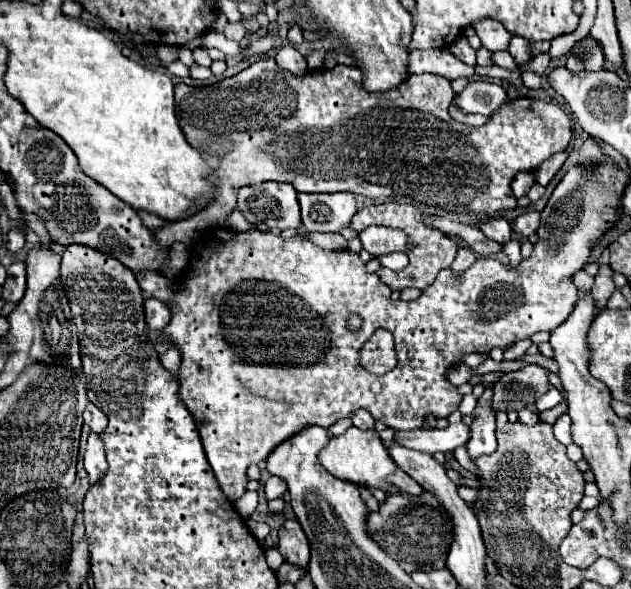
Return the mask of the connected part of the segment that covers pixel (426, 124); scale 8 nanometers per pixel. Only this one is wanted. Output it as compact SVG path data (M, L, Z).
M273 56L261 58L247 70L231 78L225 78L223 82L215 82L211 86L193 88L187 84L177 84L175 88L177 122L187 142L195 150L199 150L199 154L211 166L213 174L209 176L209 180L215 184L217 196L215 202L198 213L173 224L167 222L161 230L153 230L153 236L163 248L169 248L173 242L191 244L198 238L195 235L200 236L205 229L225 227L227 216L235 208L239 186L253 186L267 180L289 182L295 186L297 192L335 192L335 194L299 194L301 218L311 232L339 232L341 228L349 226L353 232L359 234L363 250L367 250L371 256L405 252L409 248L407 252L409 264L403 270L395 272L383 268L381 272L385 274L377 272L377 276L393 292L401 292L405 288L425 290L435 282L437 274L443 268L451 266L453 260L455 260L453 276L461 276L477 260L475 254L467 248L459 248L459 244L447 234L441 234L441 230L425 226L425 222L421 222L421 206L393 200L371 204L357 212L357 200L353 194L361 194L367 198L405 196L415 202L437 206L449 212L481 212L487 216L495 216L497 212L510 208L507 200L509 197L512 199L513 176L519 170L537 170L539 164L551 158L555 152L567 150L569 140L573 136L573 128L571 118L559 106L531 98L515 98L503 104L499 110L495 110L485 126L473 128L471 134L465 136L457 132L457 122L449 116L449 104L453 96L455 92L451 90L449 80L437 74L409 76L401 86L373 94L363 88L363 72L355 66L337 64L333 70L321 68L317 72L305 72L301 78L297 78L287 70L279 70Z

